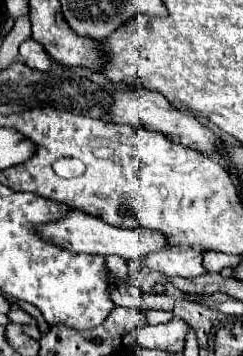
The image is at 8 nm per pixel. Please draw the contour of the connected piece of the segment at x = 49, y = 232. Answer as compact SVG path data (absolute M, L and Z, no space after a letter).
M73 211L69 213L69 217L65 217L65 221L57 221L53 225L41 225L41 235L47 241L53 241L55 245L61 245L73 253L99 253L99 255L119 255L127 261L131 259L143 259L149 253L155 251L167 251L169 249L169 241L165 239L165 235L161 231L155 229L145 229L145 227L137 227L137 229L121 229L121 227L113 227L109 223L105 223L99 217L87 215L83 211Z

